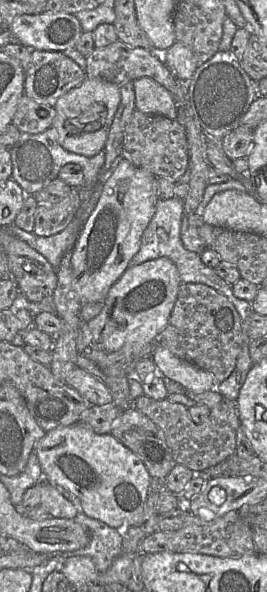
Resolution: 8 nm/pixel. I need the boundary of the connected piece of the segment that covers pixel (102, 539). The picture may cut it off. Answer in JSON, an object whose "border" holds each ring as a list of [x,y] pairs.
{"border":[[[56,486],[56,488],[76,508],[77,514],[73,521],[83,525],[90,533],[90,541],[85,547],[71,552],[58,553],[59,556],[64,558],[72,556],[90,557],[97,571],[104,573],[122,552],[122,536],[117,529],[85,515],[79,499],[74,494],[61,486]]]}

